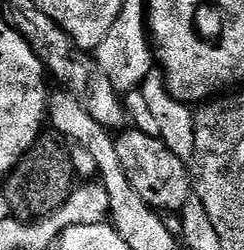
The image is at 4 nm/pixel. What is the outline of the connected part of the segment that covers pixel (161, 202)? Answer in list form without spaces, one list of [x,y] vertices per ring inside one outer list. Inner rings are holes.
[[[128,128],[116,138],[118,160],[130,176],[130,184],[142,200],[157,212],[180,212],[188,199],[193,197],[190,170],[185,159],[174,156],[166,148],[163,137],[146,135],[144,132]]]

